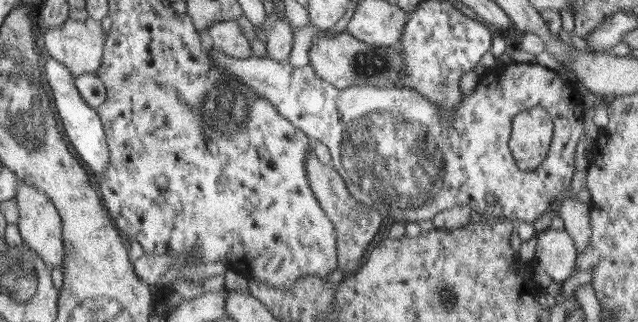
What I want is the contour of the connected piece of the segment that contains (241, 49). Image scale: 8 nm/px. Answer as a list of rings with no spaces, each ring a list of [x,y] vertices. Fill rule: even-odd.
[[[237,21],[216,23],[208,27],[206,32],[212,39],[214,52],[235,59],[246,59],[253,55],[249,40],[244,36]]]

